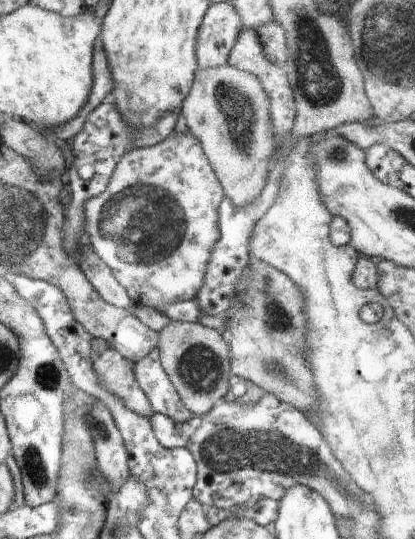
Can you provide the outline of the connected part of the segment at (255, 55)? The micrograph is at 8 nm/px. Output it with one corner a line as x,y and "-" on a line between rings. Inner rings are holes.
242,23
240,37
237,38
237,44
233,46
227,64
236,67
238,70
252,73
262,82
262,86
264,86
270,98
273,134
278,146
280,141
291,133
294,124
296,124
297,103
294,98
292,84
289,82
288,72
282,67
277,67
266,58
264,52
261,50
257,31
246,27
245,23

